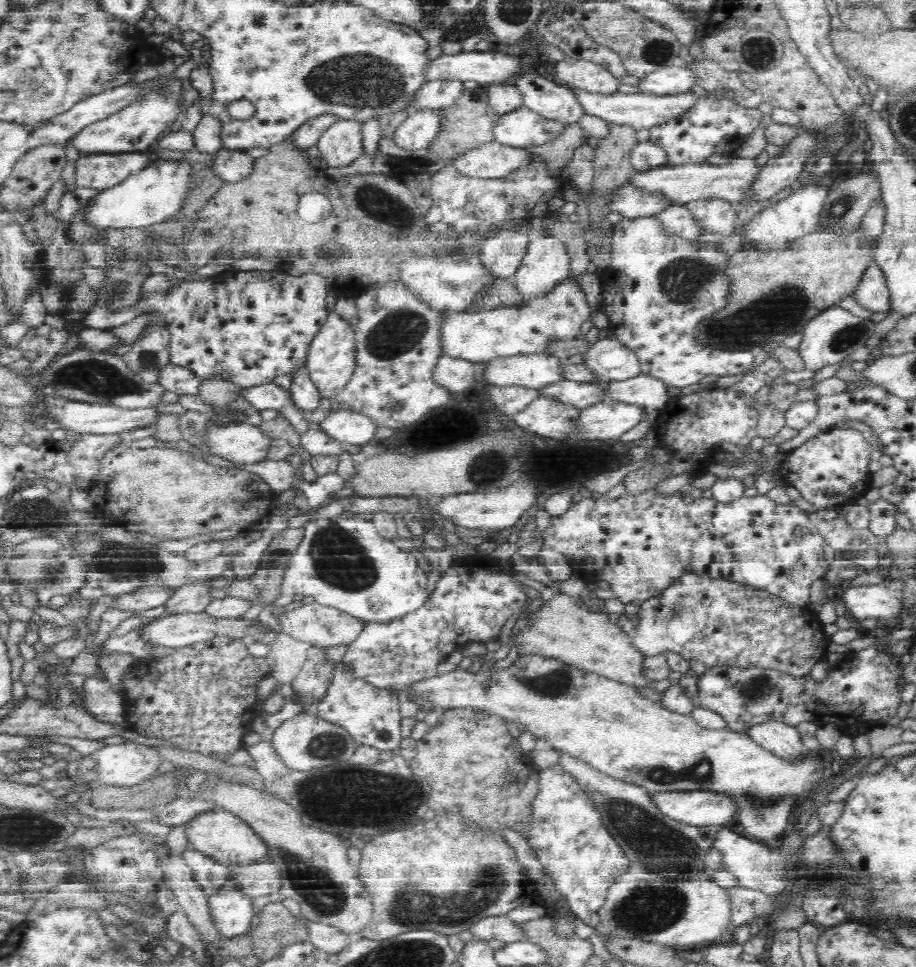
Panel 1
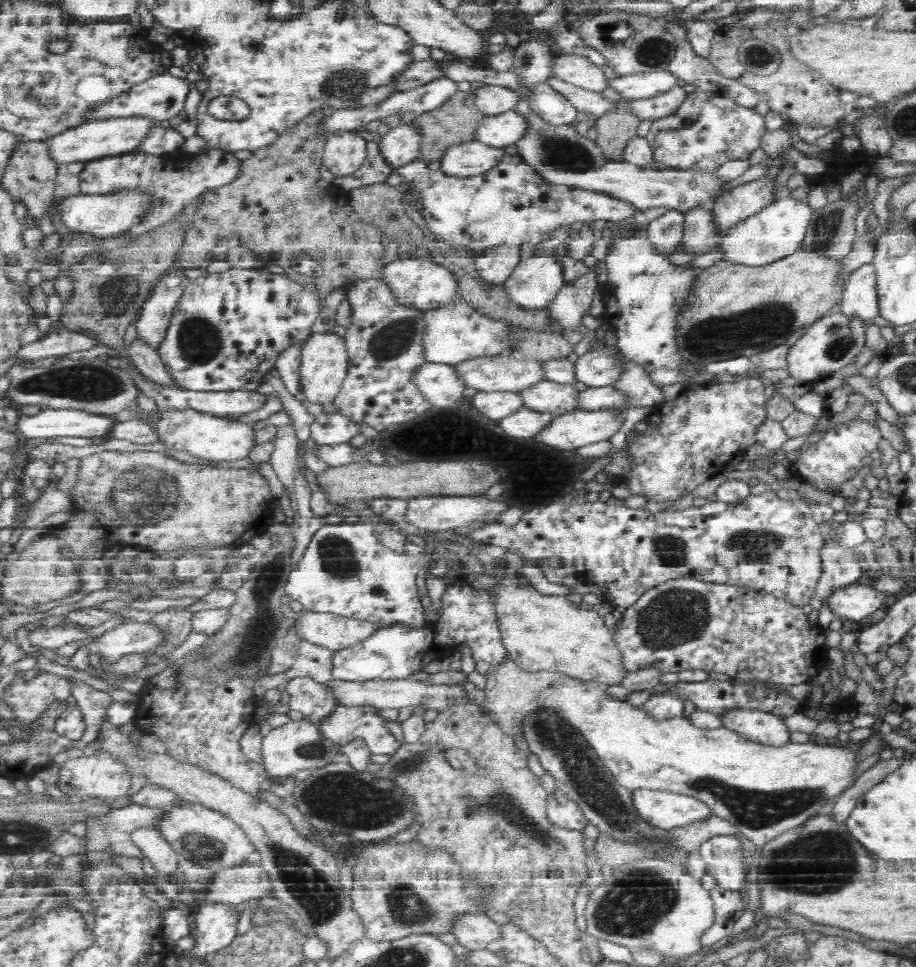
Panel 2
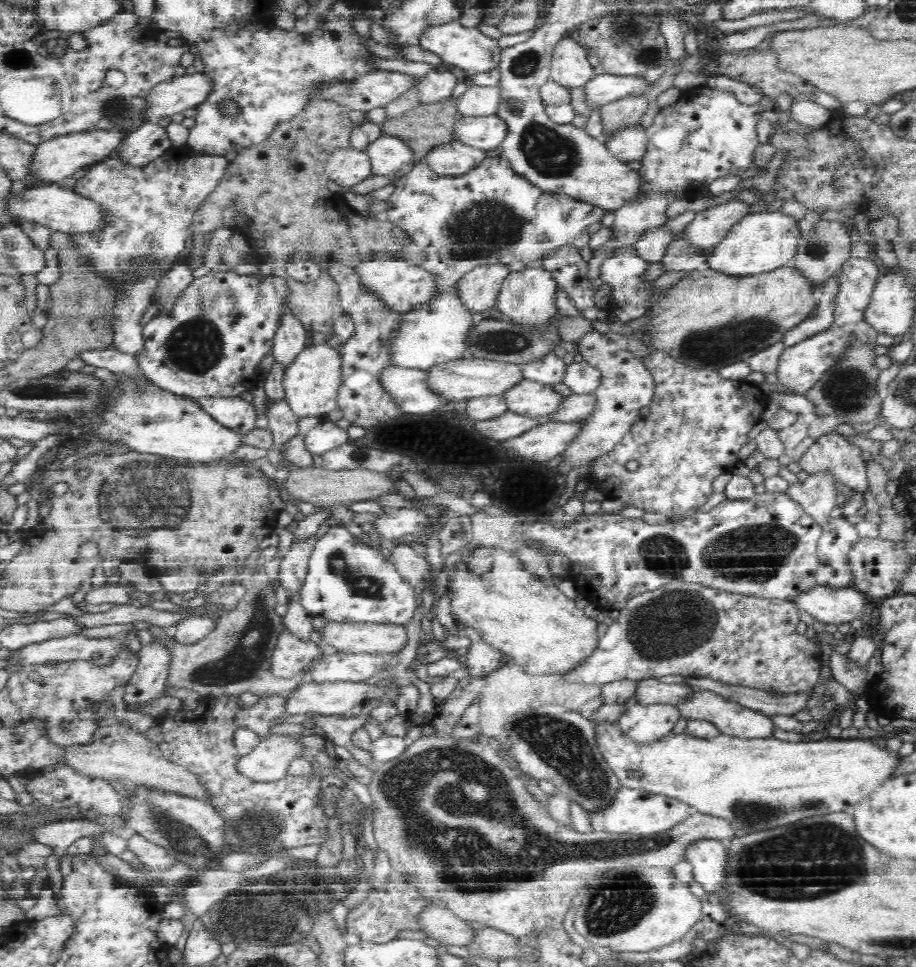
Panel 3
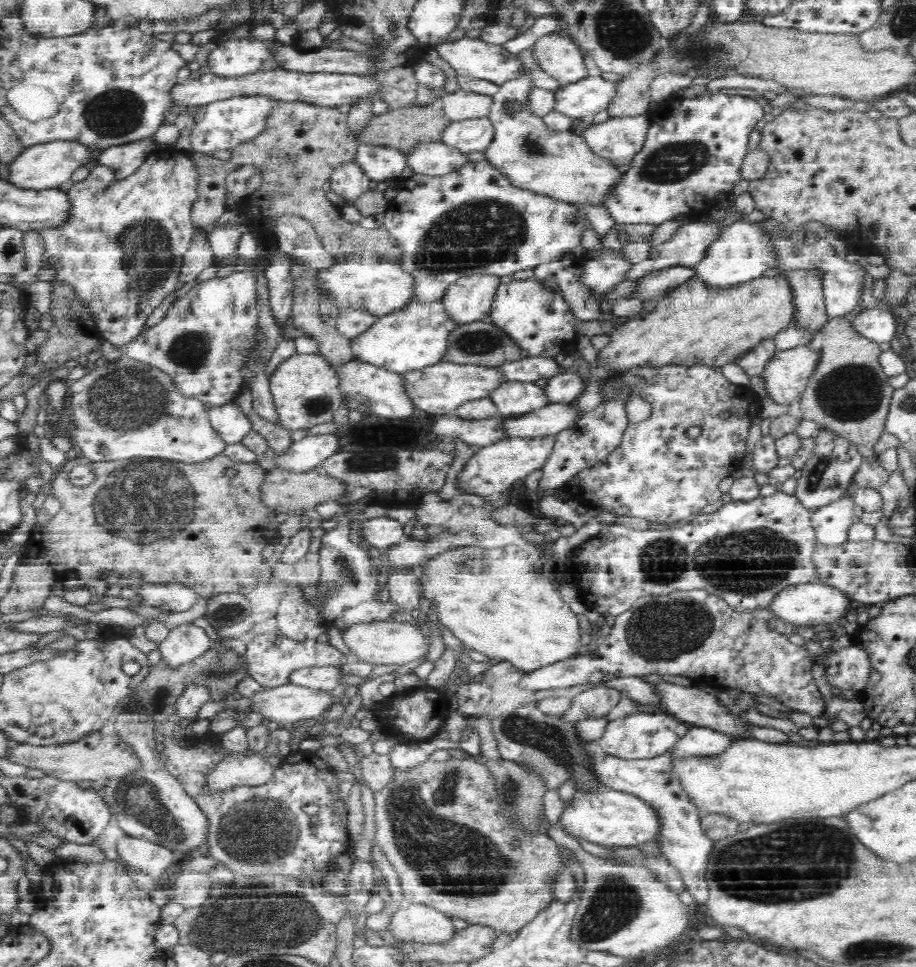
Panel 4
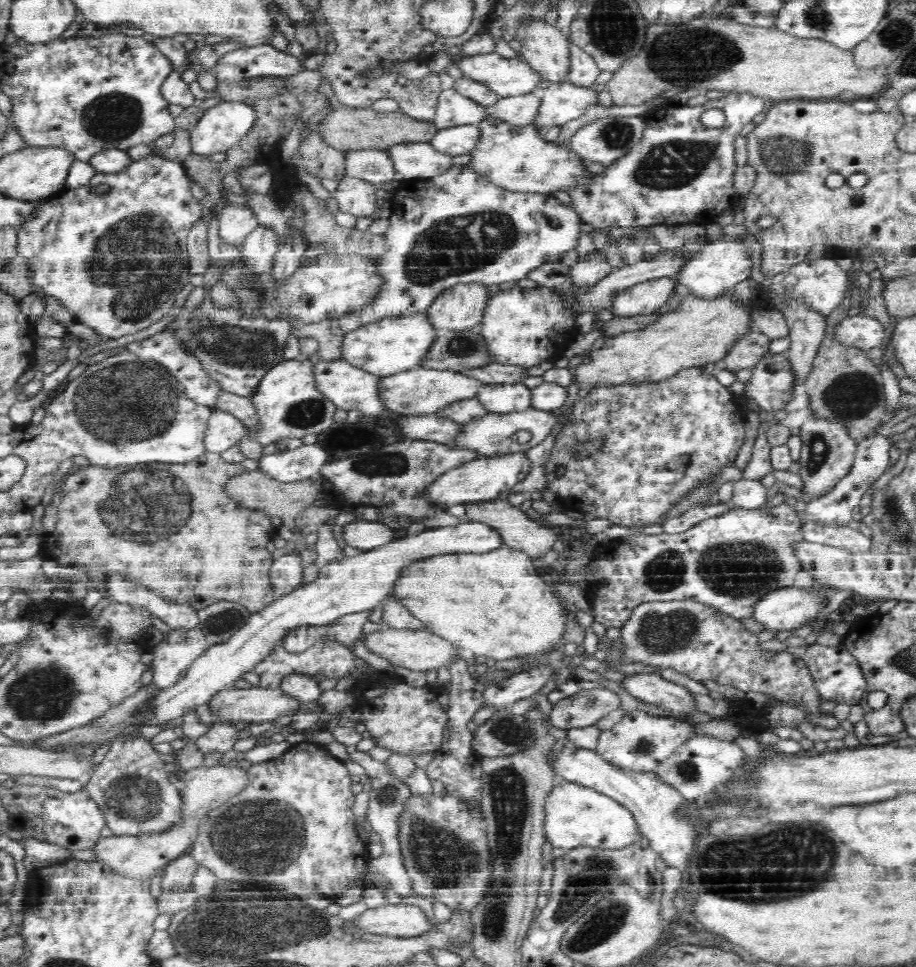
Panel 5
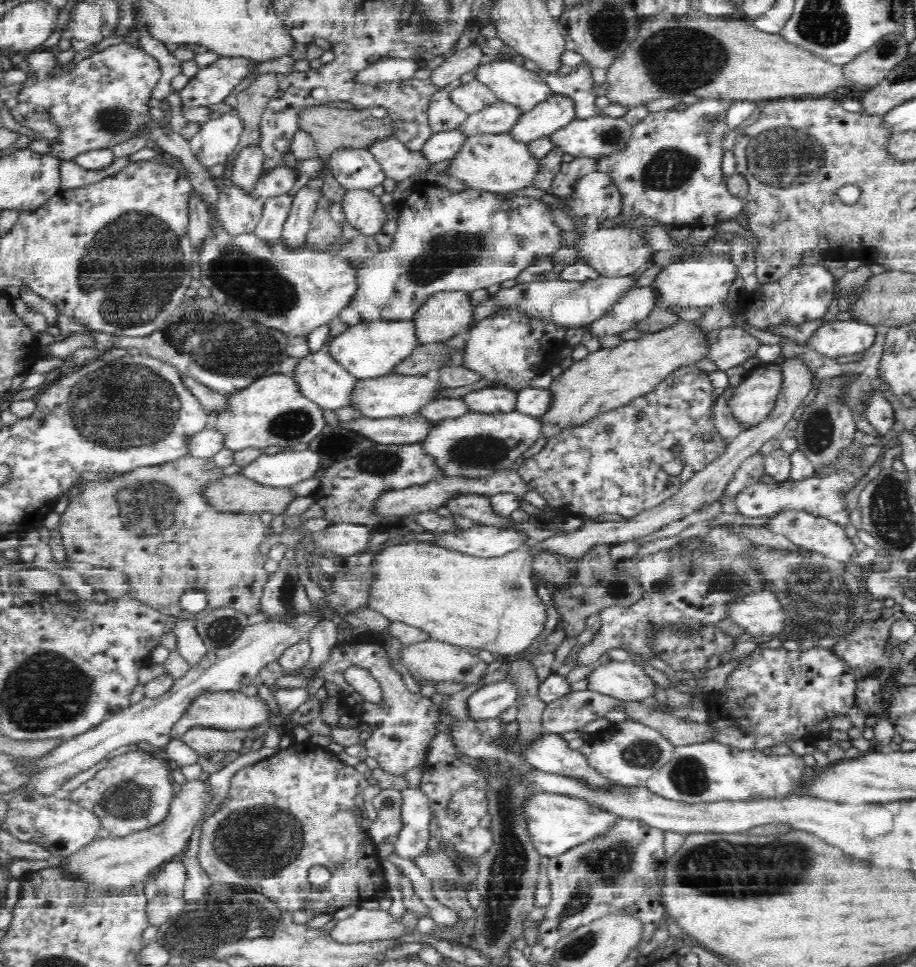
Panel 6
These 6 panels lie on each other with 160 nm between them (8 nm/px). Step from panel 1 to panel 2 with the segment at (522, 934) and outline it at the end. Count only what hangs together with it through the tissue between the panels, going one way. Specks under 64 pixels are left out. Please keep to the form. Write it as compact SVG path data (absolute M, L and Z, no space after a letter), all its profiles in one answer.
M492 913L466 914L452 927L458 942L470 950L487 948L490 942L503 937L502 924L492 920Z

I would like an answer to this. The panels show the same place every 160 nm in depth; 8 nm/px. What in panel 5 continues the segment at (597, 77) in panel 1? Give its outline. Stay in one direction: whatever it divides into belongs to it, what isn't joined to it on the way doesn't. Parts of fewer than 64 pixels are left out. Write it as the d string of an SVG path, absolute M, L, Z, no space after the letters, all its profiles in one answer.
M526 21L512 34L522 42L521 58L550 83L567 80L571 69L568 40L556 28L540 21Z

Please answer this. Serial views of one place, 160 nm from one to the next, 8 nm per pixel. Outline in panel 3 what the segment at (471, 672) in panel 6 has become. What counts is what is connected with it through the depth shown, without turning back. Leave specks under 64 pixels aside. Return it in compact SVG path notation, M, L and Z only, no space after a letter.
M328 620L320 630L320 636L323 644L330 644L337 652L397 651L407 643L406 631L390 623Z

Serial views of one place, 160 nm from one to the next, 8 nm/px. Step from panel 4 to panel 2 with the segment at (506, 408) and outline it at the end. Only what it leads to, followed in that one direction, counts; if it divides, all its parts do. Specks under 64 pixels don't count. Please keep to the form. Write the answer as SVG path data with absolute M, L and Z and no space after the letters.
M550 379L521 390L525 406L534 410L549 410L560 415L578 409L583 391L574 384L562 384Z

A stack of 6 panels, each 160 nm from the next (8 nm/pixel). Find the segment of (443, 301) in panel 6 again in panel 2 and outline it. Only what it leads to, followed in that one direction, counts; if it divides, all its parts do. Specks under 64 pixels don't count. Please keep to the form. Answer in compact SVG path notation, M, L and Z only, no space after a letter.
M517 242L484 248L474 256L479 276L494 285L504 285L520 262L520 246Z

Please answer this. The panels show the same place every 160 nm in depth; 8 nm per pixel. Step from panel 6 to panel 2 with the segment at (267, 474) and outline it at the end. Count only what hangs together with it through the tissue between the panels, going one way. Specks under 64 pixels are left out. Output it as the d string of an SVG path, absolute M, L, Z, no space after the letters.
M338 411L319 414L311 427L311 438L324 445L348 443L359 434L362 434L360 422Z

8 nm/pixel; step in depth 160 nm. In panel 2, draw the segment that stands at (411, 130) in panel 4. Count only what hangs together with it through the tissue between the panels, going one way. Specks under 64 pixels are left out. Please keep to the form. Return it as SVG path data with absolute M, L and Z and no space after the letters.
M476 88L468 92L456 92L448 102L436 110L417 115L414 124L421 124L423 139L421 142L421 156L424 160L442 160L449 148L426 148L426 146L456 146L477 139L477 130L481 126L484 113L476 104Z

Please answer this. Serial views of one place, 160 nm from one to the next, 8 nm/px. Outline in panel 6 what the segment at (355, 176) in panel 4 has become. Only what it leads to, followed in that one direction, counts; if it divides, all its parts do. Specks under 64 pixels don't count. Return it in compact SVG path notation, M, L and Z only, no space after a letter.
M346 188L341 201L347 221L364 234L374 234L386 222L380 197L368 188Z

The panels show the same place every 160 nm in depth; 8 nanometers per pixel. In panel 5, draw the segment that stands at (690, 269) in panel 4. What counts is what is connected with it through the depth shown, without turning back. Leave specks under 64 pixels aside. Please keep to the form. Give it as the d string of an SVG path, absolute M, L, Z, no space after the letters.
M668 275L642 281L616 296L613 313L615 317L653 315L657 308L668 303L679 284L679 276Z

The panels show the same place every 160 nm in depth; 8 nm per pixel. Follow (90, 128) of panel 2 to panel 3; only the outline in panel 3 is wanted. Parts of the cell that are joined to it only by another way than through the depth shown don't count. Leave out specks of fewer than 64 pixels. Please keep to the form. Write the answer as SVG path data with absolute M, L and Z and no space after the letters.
M138 127L92 128L86 131L68 132L68 134L55 136L37 145L31 170L37 174L37 178L49 180L50 183L54 183L64 176L72 176L78 169L86 169L97 161L115 156L125 138Z

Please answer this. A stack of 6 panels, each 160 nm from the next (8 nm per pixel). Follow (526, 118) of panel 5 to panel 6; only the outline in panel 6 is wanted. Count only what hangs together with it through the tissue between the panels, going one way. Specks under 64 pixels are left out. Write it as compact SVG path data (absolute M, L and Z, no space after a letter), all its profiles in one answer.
M495 101L482 110L469 114L459 129L470 137L478 135L478 132L508 132L516 126L523 114L524 109L517 104Z

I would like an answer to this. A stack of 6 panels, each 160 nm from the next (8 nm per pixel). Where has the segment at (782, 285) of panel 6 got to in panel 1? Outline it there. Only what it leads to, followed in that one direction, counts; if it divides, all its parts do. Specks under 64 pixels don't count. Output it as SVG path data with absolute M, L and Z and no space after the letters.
M875 262L866 269L860 286L853 294L862 307L873 313L888 313L893 308L886 275Z

